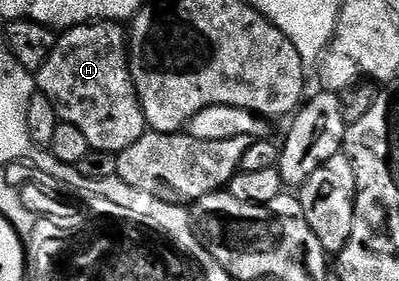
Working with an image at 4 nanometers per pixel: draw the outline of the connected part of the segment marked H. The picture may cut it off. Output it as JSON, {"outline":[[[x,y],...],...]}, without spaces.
{"outline":[[[94,21],[62,30],[51,57],[35,73],[35,87],[55,105],[58,120],[75,125],[94,151],[120,153],[147,133],[129,72],[127,31],[120,22]]]}

